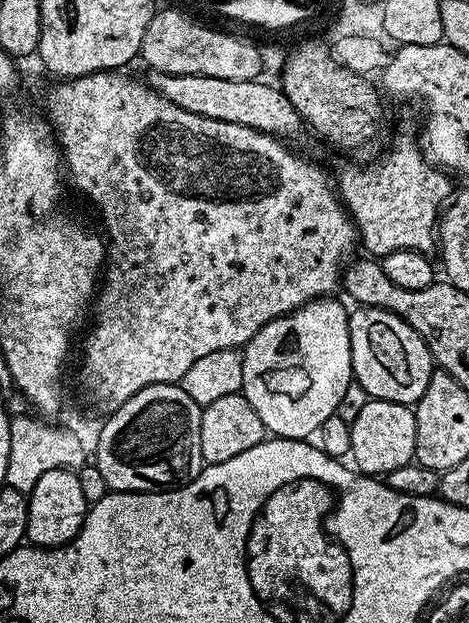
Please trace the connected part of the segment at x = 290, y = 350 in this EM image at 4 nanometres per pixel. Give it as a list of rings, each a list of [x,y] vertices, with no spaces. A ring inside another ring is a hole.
[[[317,297],[297,308],[295,312],[267,323],[244,346],[241,393],[257,411],[265,429],[273,437],[286,440],[309,439],[319,431],[326,418],[335,415],[341,398],[354,380],[349,315],[349,309],[346,310],[336,298]]]

